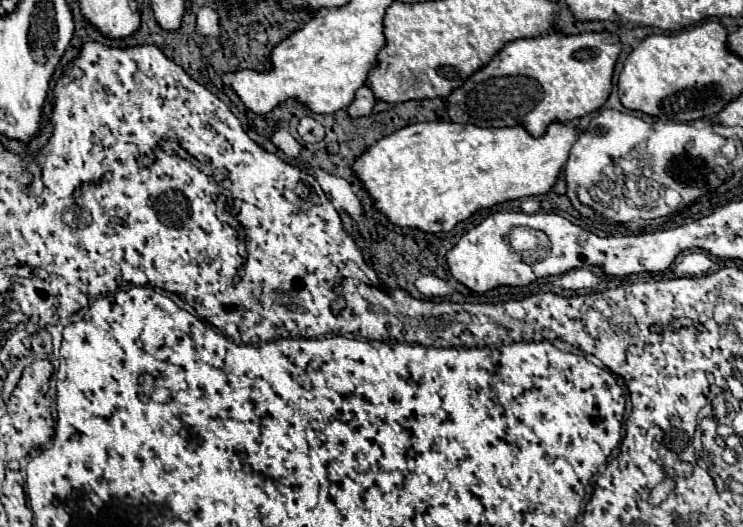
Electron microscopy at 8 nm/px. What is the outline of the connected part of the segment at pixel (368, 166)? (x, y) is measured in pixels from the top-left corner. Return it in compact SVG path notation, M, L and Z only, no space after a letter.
M451 121L415 123L383 137L369 147L355 163L353 173L363 181L365 189L375 199L375 207L383 211L391 223L415 227L427 233L451 231L479 209L487 209L505 201L515 201L531 195L545 195L553 189L559 171L567 163L569 149L575 143L579 129L555 121L541 137L531 137L525 127L473 127Z

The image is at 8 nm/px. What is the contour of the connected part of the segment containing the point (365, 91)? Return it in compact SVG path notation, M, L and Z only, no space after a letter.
M363 85L363 87L357 91L355 101L347 107L347 113L349 113L351 117L369 115L369 113L373 111L373 105L375 105L375 103L377 103L377 99L375 99L373 91L371 91L367 85Z

